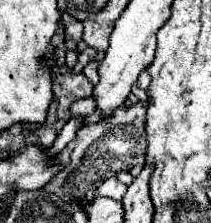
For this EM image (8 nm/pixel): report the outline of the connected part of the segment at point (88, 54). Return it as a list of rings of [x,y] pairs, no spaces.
[[[92,47],[84,49],[82,53],[78,53],[78,63],[74,65],[74,69],[72,69],[72,71],[74,71],[74,73],[80,73],[80,71],[82,71],[82,69],[84,69],[84,67],[86,67],[94,57],[96,57],[96,53],[98,53],[98,51],[96,51],[96,49],[92,49]]]

